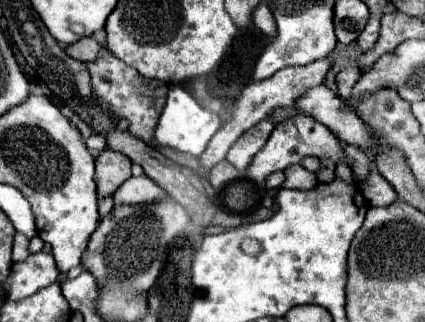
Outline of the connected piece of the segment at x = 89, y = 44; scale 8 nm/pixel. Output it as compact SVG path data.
M84 37L76 43L64 45L62 49L66 51L66 55L70 55L76 61L94 61L98 57L98 51L102 49L102 43L94 41L92 37Z

